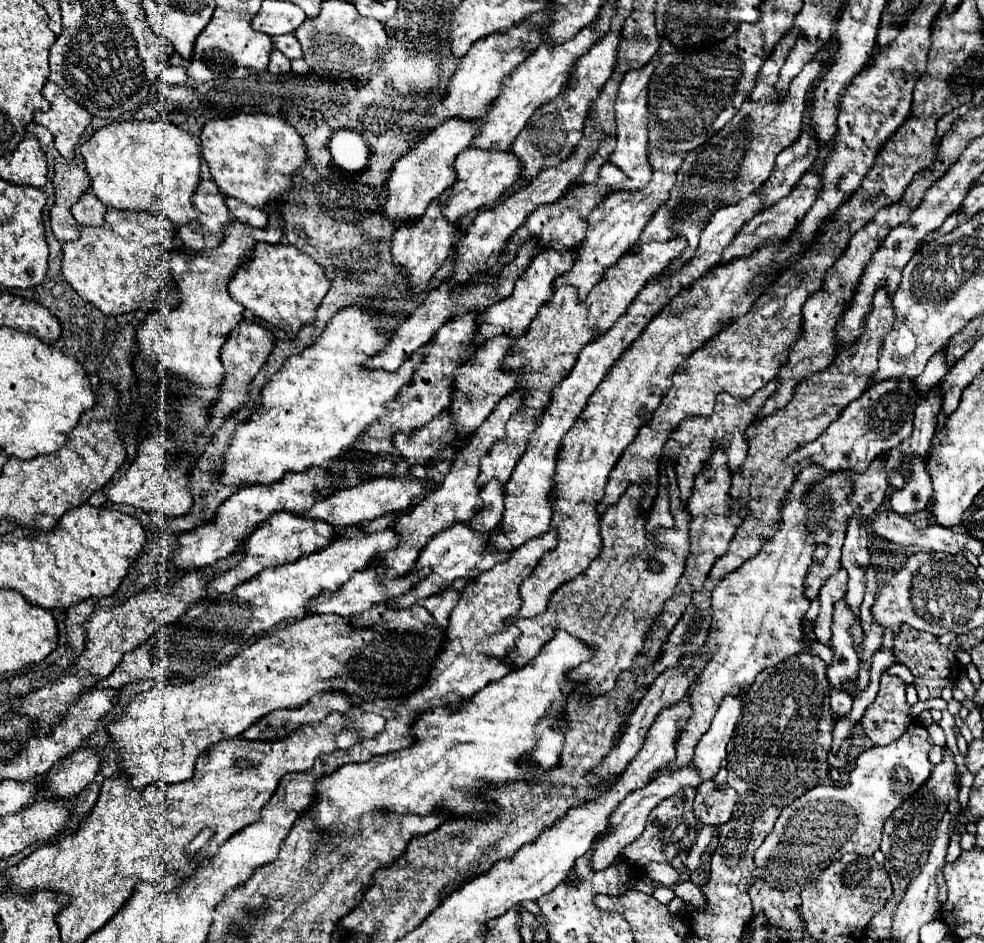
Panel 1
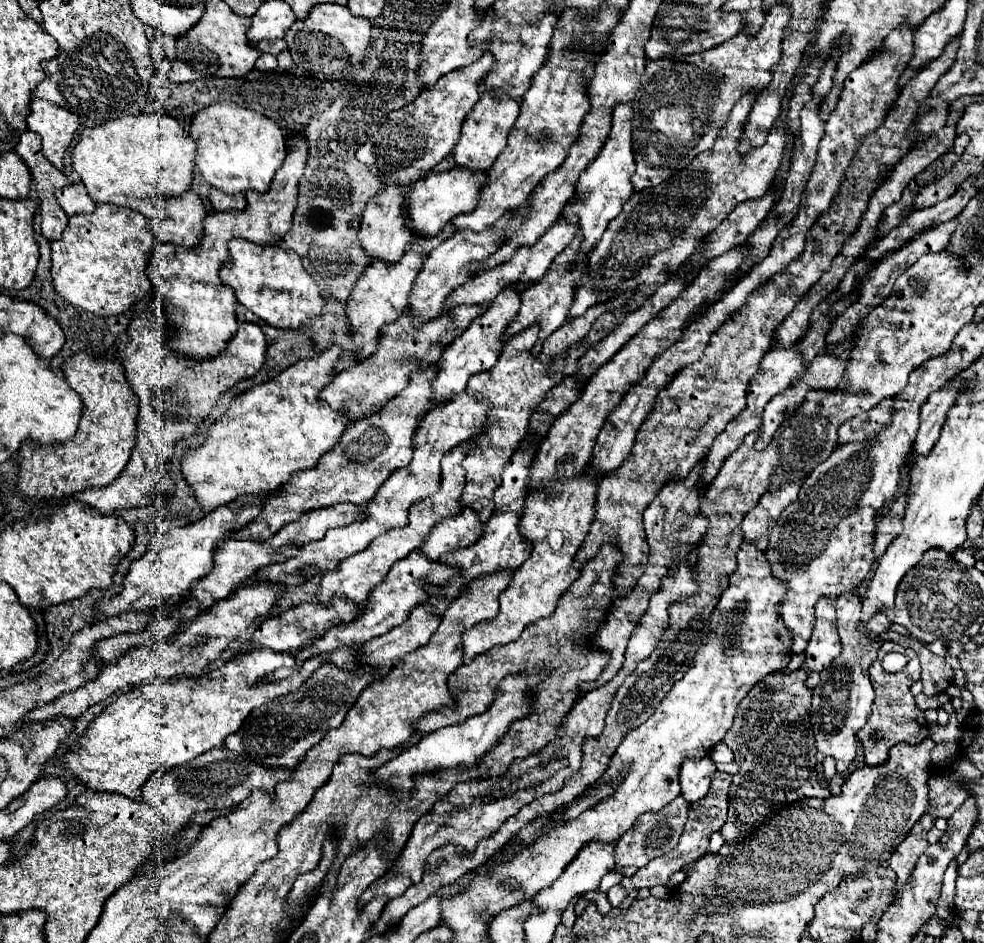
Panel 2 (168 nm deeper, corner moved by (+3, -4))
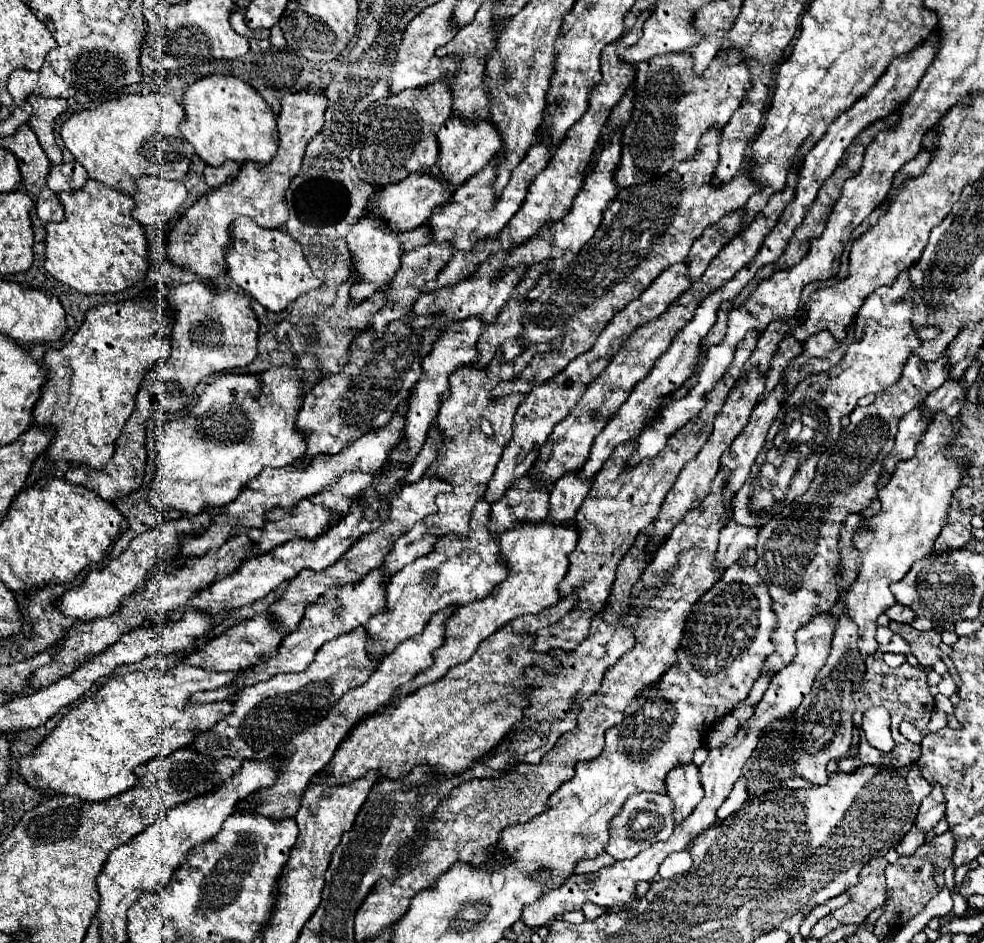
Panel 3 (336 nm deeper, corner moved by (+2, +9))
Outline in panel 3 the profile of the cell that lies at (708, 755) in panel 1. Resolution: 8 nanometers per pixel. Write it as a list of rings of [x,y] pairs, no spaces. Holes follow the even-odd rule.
[[[690,764],[672,770],[672,774],[666,778],[666,794],[674,802],[674,824],[678,826],[704,796],[698,766]]]

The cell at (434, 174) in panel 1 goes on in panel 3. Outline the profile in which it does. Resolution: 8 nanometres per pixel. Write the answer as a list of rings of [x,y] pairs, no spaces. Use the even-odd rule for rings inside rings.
[[[362,216],[360,222],[356,222],[356,226],[352,226],[352,230],[348,232],[346,244],[348,244],[350,256],[352,256],[352,276],[356,278],[356,284],[352,284],[350,304],[358,306],[368,296],[372,296],[374,292],[384,288],[386,282],[390,282],[390,278],[394,278],[394,274],[400,266],[402,246],[400,246],[398,234],[390,232],[384,226],[384,222],[376,216]]]

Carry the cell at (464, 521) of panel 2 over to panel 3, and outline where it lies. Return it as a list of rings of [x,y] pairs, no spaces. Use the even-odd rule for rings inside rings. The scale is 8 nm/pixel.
[[[418,522],[408,534],[402,534],[394,542],[392,550],[386,554],[384,564],[382,564],[386,578],[390,578],[392,574],[402,570],[406,564],[414,562],[416,558],[428,554],[428,550],[432,550],[432,544],[438,540],[438,536],[428,534],[426,530],[428,526],[424,522]]]

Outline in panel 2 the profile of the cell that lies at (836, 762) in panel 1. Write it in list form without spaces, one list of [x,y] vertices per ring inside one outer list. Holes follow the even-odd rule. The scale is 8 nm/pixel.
[[[859,587],[839,595],[837,599],[837,629],[841,637],[843,651],[835,659],[835,667],[821,671],[821,683],[813,689],[813,715],[811,725],[815,731],[817,749],[823,755],[829,755],[837,761],[837,773],[845,773],[849,763],[855,759],[857,749],[857,731],[865,725],[867,715],[871,713],[871,703],[875,691],[869,677],[869,665],[877,659],[881,641],[873,641],[859,633],[857,623],[861,617],[861,595]]]

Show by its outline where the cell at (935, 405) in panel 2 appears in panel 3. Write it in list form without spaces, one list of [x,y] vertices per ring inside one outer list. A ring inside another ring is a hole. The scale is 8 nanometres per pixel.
[[[924,406],[912,410],[904,418],[900,418],[900,422],[898,422],[898,434],[896,434],[896,444],[894,444],[892,452],[888,454],[888,458],[884,458],[882,476],[892,474],[892,470],[896,468],[898,462],[908,460],[908,458],[914,456],[916,444],[920,442],[922,434],[926,432],[926,426],[930,424],[930,418],[922,416],[922,408]]]

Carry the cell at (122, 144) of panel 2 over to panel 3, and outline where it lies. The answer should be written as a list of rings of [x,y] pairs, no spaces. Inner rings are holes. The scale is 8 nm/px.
[[[126,94],[96,108],[74,112],[60,126],[60,138],[74,158],[94,178],[118,192],[132,194],[132,180],[156,174],[168,180],[182,180],[188,174],[194,148],[184,142],[180,122],[184,108],[168,94]]]

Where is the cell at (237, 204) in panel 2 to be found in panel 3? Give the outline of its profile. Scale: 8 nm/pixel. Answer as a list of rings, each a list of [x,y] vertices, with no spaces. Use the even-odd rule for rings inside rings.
[[[224,162],[224,166],[206,166],[204,170],[204,178],[206,178],[206,184],[210,188],[216,188],[216,186],[222,186],[226,182],[232,182],[236,178],[240,170],[240,164],[238,162]]]

